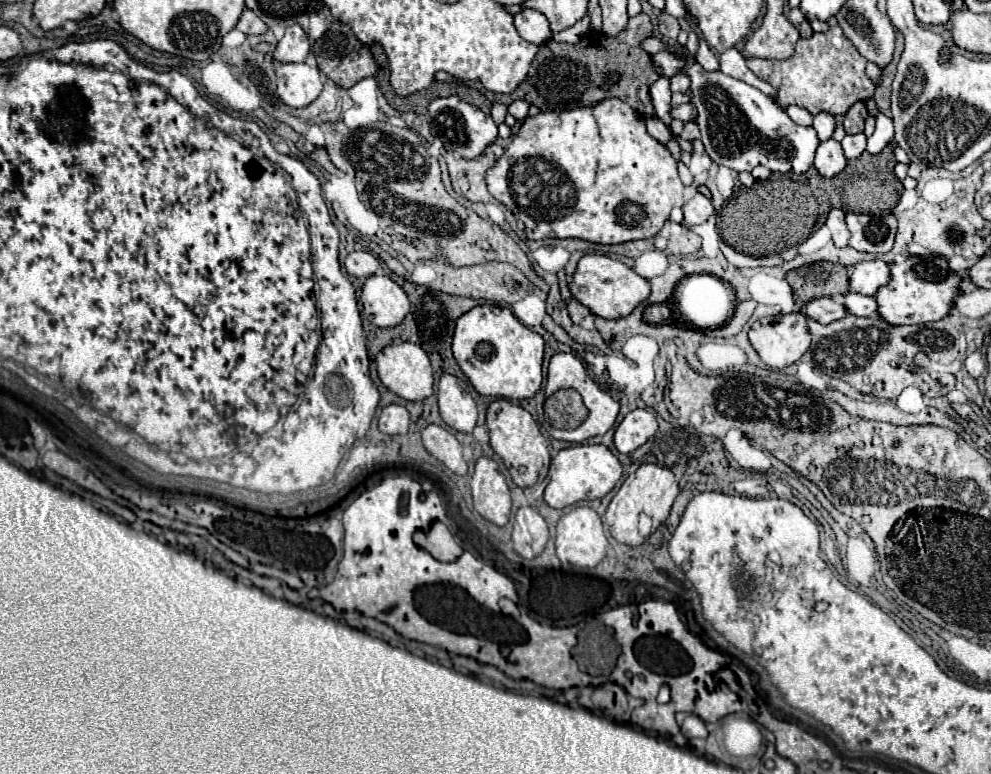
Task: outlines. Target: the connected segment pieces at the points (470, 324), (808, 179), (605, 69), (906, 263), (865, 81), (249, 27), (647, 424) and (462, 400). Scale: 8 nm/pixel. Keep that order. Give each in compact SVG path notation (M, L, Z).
M493 304L475 306L465 312L457 320L453 336L453 356L481 396L501 396L511 400L535 396L543 380L543 348L545 342L541 334L521 324L507 306Z
M887 146L881 154L863 152L859 158L849 160L847 168L827 180L815 168L805 174L771 174L763 182L755 182L751 188L735 194L717 214L717 230L721 238L737 252L749 256L773 256L785 248L797 246L807 240L817 222L827 218L831 208L841 208L845 212L861 212L873 216L885 216L895 210L903 184L893 174L897 160L893 156L893 146Z
M641 12L629 18L627 26L617 36L591 34L583 44L565 44L549 40L539 46L537 56L531 62L527 78L517 86L513 94L493 94L493 102L511 104L521 98L541 110L571 110L581 106L593 106L607 98L621 98L629 102L637 112L653 112L649 86L659 78L653 72L651 56L641 48L641 40L653 34L651 18Z
M941 256L907 258L891 264L891 282L877 292L879 314L893 326L901 324L929 324L945 318L961 292L961 276L953 272Z
M831 26L827 32L813 34L809 40L801 38L795 46L795 54L789 60L749 58L747 64L755 76L779 90L777 104L781 108L797 104L809 110L813 116L819 112L829 112L835 116L845 114L855 102L867 100L875 92L875 84L865 74L867 60L843 36L839 26Z
M243 10L243 14L241 14L241 20L239 20L239 24L237 24L237 30L241 30L241 32L245 32L245 34L255 34L255 36L259 36L259 34L265 34L267 30L269 30L269 26L253 12L253 10Z
M633 410L629 412L623 422L615 428L615 448L621 454L633 452L639 446L643 446L651 436L657 432L657 420L655 414L649 410Z
M443 374L437 384L439 414L457 432L473 432L477 424L477 404L473 396L461 388L459 378Z

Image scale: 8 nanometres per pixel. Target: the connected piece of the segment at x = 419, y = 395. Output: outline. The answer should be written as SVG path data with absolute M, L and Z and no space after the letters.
M413 342L389 344L377 354L379 380L405 400L425 400L433 394L433 370L425 350Z

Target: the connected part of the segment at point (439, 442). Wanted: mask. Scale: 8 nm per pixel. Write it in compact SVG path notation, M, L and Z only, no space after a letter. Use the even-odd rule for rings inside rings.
M429 424L421 432L421 436L427 452L431 452L441 464L445 464L451 472L459 476L467 474L467 462L463 460L463 446L449 430L437 424Z

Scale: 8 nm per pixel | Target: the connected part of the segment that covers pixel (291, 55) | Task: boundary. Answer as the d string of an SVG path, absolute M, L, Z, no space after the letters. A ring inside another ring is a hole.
M293 24L287 28L285 36L279 40L279 44L275 48L275 60L281 64L305 62L309 50L311 50L311 46L309 46L307 32L299 24Z

